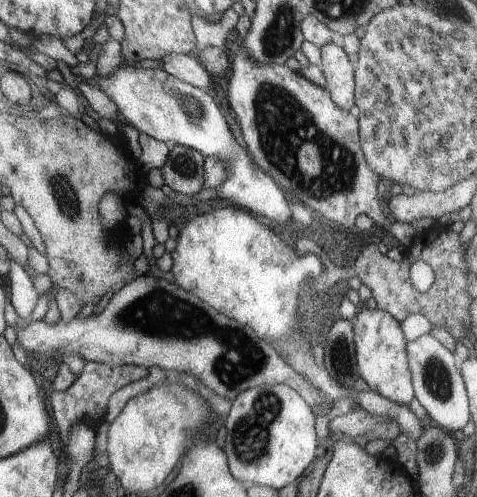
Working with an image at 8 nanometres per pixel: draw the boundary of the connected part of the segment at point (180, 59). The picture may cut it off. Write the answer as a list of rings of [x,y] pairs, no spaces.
[[[170,53],[161,59],[160,67],[198,89],[206,89],[211,84],[210,73],[193,54]]]

